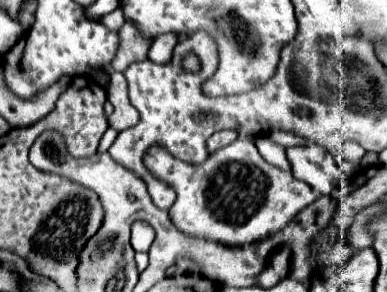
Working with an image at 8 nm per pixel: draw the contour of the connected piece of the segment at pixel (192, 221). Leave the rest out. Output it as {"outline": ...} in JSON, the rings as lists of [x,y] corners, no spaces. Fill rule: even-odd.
{"outline":[[[236,139],[230,145],[210,153],[208,159],[200,165],[188,165],[186,161],[172,157],[172,153],[166,147],[152,145],[144,155],[144,165],[156,179],[160,179],[162,183],[170,185],[176,191],[178,199],[168,211],[174,225],[188,235],[198,235],[198,237],[212,239],[224,245],[246,245],[246,243],[264,239],[270,233],[282,229],[300,209],[304,209],[304,205],[310,205],[312,201],[316,201],[316,193],[312,191],[308,183],[296,179],[288,171],[268,165],[258,155],[256,145],[250,141],[242,141],[242,139]]]}

